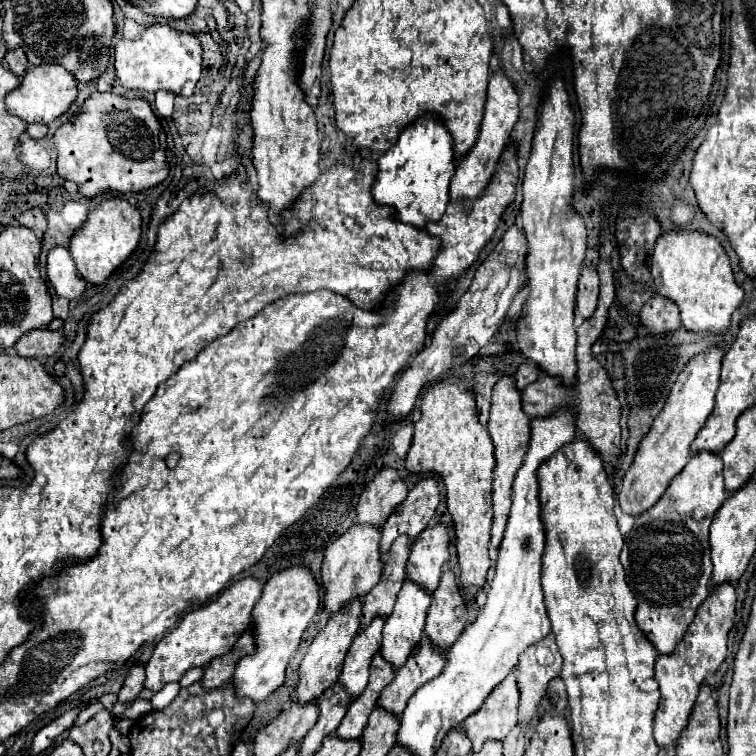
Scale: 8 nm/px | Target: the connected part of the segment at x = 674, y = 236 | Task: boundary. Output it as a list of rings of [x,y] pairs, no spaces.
[[[668,232],[656,240],[650,272],[656,292],[680,308],[682,326],[696,334],[724,334],[732,312],[740,306],[744,292],[734,282],[730,260],[722,244],[704,232]]]

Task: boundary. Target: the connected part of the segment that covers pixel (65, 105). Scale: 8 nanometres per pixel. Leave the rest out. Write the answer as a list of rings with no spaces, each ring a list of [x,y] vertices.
[[[44,64],[44,66],[30,66],[26,76],[22,78],[22,86],[16,90],[16,92],[10,92],[8,94],[8,110],[26,120],[28,124],[52,124],[58,116],[66,114],[66,110],[72,106],[72,102],[76,100],[78,96],[78,88],[76,88],[76,78],[72,76],[72,72],[64,70],[62,66],[58,64]]]

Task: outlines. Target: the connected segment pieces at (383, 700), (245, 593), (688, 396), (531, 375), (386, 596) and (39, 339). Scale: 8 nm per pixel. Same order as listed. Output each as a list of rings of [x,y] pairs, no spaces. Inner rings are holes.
[[[424,638],[424,644],[420,644],[420,648],[416,648],[412,656],[408,656],[408,664],[404,664],[400,672],[396,672],[392,684],[388,684],[386,690],[380,694],[378,706],[390,714],[396,716],[402,714],[410,696],[420,686],[440,676],[442,668],[444,668],[444,654],[438,652],[428,638]]]
[[[244,578],[224,590],[214,602],[192,610],[182,618],[176,630],[166,634],[154,648],[150,660],[146,662],[146,680],[144,688],[158,692],[168,682],[178,682],[190,668],[206,666],[216,656],[224,656],[232,650],[236,640],[242,636],[244,630],[252,624],[252,608],[256,606],[262,592],[262,584],[254,578]]]
[[[710,348],[706,354],[694,356],[680,372],[662,412],[656,416],[650,432],[640,442],[634,462],[624,474],[622,490],[618,494],[620,508],[624,514],[640,516],[648,508],[652,508],[666,492],[674,476],[680,474],[686,462],[690,460],[690,444],[714,408],[714,394],[720,384],[722,356],[724,352],[720,348]]]
[[[524,362],[518,366],[518,370],[514,372],[514,380],[516,380],[516,388],[524,390],[528,384],[532,384],[536,378],[540,376],[540,368],[532,362]]]
[[[400,536],[394,540],[394,544],[388,550],[384,568],[382,568],[382,578],[364,596],[364,606],[362,606],[362,616],[360,616],[360,628],[364,630],[374,618],[388,618],[394,610],[396,596],[406,580],[406,562],[410,556],[410,540],[406,536]]]
[[[32,330],[20,344],[16,344],[16,352],[20,356],[32,356],[32,358],[50,358],[54,356],[60,346],[66,342],[66,334],[62,330]]]

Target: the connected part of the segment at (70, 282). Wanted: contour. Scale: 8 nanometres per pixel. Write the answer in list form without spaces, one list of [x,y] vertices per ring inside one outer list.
[[[54,246],[48,252],[46,272],[48,272],[48,280],[58,296],[76,300],[86,290],[86,280],[80,278],[76,264],[70,256],[70,250],[66,246]]]

